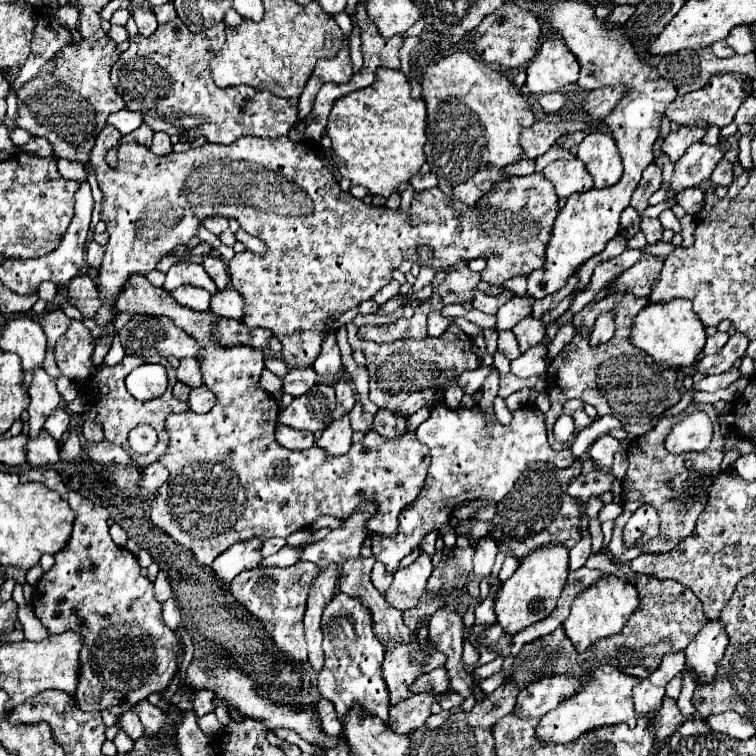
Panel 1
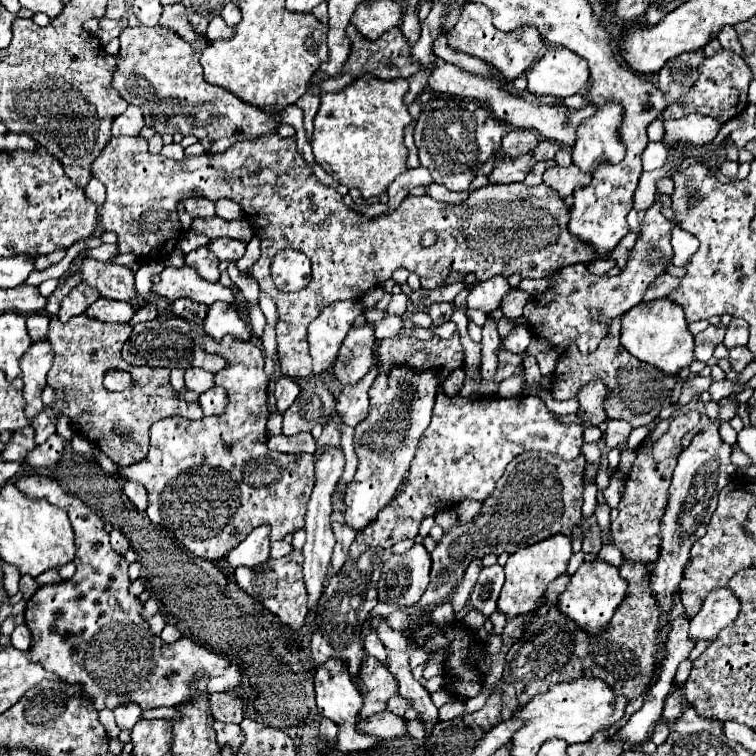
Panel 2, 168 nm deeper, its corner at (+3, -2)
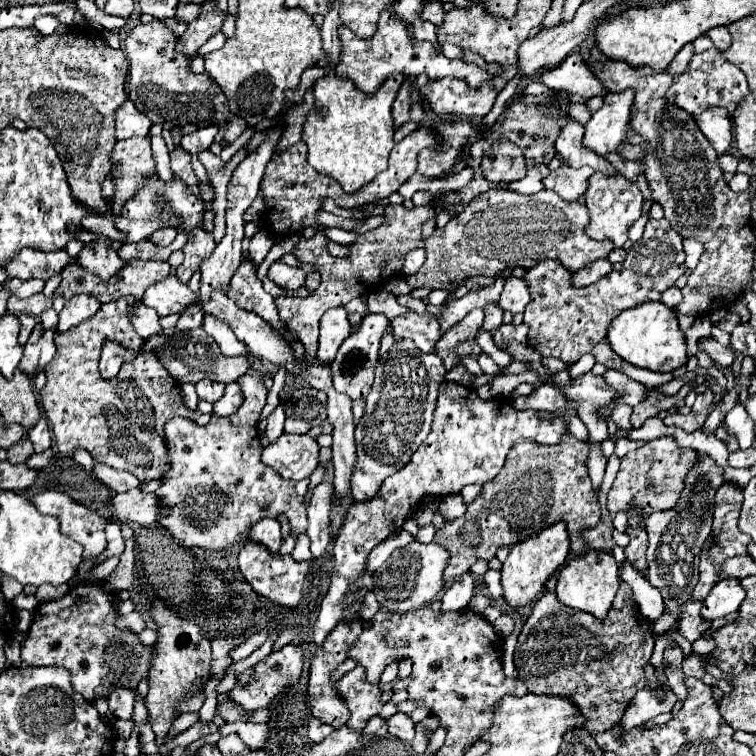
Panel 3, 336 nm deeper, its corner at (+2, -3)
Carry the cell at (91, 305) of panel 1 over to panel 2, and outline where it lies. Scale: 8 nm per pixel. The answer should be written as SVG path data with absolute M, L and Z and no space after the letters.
M98 298L90 308L86 308L84 316L100 322L128 322L136 310L128 302L114 302L106 298Z

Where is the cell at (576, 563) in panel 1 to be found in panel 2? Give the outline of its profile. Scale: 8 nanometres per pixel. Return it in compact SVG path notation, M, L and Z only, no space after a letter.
M584 482L584 506L582 506L582 518L590 518L596 508L596 484L586 484Z

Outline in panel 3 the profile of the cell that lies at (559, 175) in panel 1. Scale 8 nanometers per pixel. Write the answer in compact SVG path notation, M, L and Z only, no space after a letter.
M561 165L557 171L549 173L549 177L543 179L545 189L555 191L565 201L577 201L587 191L587 179L593 175L593 169L581 167L571 169L569 165Z

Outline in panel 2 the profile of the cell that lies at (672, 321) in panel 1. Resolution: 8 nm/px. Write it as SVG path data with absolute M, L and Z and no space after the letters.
M668 298L640 302L630 312L626 312L622 316L620 344L638 360L666 374L678 374L682 368L688 368L694 360L694 336L688 330L688 322L682 312L682 306L674 304Z

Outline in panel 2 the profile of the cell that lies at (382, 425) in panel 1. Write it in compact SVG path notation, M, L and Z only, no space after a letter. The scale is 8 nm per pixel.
M394 368L388 376L376 376L376 380L370 388L368 418L356 426L356 434L354 434L354 448L358 454L358 470L356 470L352 484L348 486L346 494L344 494L344 504L346 504L344 520L354 530L360 532L362 528L366 528L366 524L370 524L370 520L374 520L374 516L378 516L378 512L392 500L396 488L402 484L402 478L408 472L410 462L414 458L418 440L430 424L436 390L438 390L438 378L432 372L416 374L414 370Z

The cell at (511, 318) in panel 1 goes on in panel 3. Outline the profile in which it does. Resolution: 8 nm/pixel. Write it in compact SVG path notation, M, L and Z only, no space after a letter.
M509 275L505 279L505 287L503 287L503 293L501 293L501 299L499 299L499 307L505 309L505 311L511 311L515 315L515 313L523 313L527 303L529 303L527 283L519 277Z

